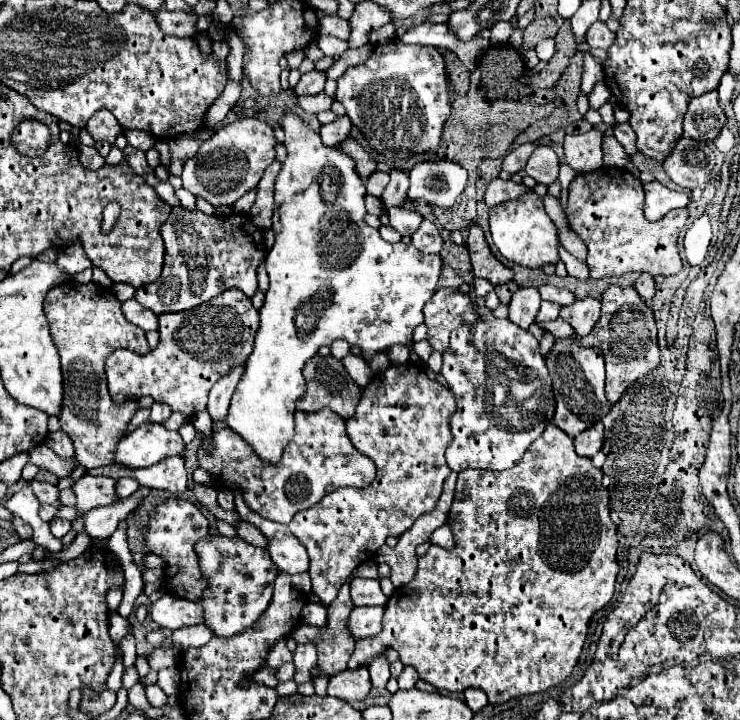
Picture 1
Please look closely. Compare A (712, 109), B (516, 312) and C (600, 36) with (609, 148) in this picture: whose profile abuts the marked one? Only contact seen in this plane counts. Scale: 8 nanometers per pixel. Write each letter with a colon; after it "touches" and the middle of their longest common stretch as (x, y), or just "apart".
A: apart
B: apart
C: apart

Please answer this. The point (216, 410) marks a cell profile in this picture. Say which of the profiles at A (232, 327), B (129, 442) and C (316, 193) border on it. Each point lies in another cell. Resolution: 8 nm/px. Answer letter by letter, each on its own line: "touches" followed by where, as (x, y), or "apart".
A: touches (220, 379)
B: apart
C: touches (233, 392)

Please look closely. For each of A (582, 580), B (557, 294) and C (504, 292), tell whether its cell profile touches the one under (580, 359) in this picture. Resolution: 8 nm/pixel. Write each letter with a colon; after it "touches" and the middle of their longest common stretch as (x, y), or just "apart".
A: touches (562, 430)
B: apart
C: apart

